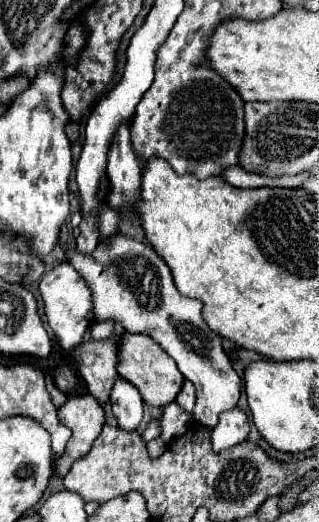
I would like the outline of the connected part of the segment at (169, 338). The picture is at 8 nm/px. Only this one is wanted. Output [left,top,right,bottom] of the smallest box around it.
[66,234,240,426]

